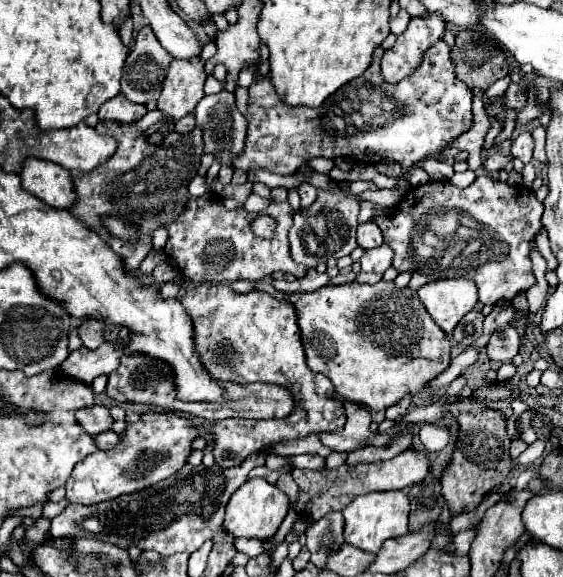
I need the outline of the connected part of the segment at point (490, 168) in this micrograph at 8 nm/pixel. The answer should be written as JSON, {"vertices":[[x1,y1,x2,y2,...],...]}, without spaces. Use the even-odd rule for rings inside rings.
{"vertices":[[493,154,493,156,489,156,489,158,485,160,483,168,485,168,487,172,497,172,497,170,501,170,501,168,503,168,507,162,509,162,509,158,507,158,507,156,501,156,501,154]]}

